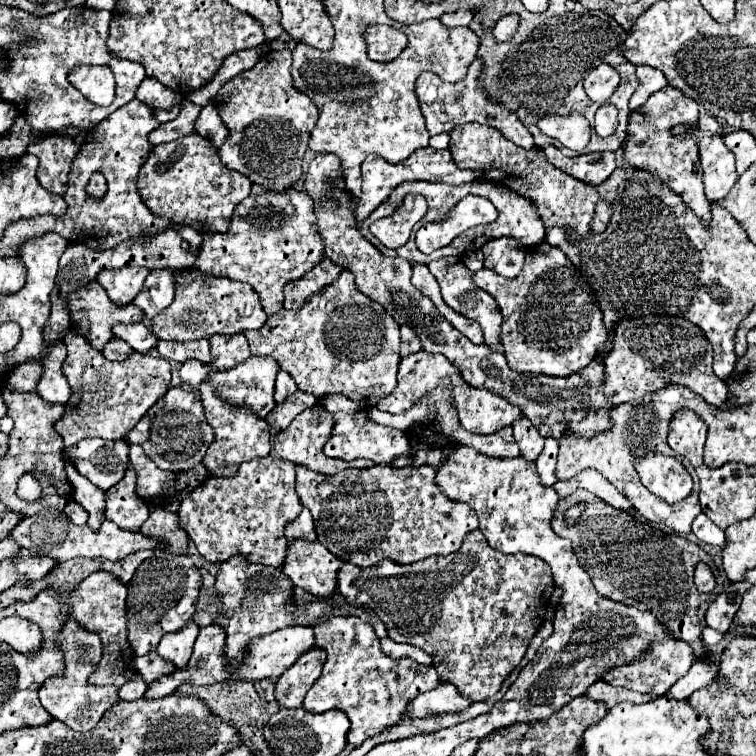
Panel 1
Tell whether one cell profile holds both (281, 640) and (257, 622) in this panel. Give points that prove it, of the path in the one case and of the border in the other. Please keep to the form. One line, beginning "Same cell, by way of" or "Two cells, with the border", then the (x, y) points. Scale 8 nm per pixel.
Two cells, with the border (229, 674), (233, 674), (235, 670), (241, 668), (246, 662), (248, 645), (254, 639), (275, 633), (284, 627), (313, 626)

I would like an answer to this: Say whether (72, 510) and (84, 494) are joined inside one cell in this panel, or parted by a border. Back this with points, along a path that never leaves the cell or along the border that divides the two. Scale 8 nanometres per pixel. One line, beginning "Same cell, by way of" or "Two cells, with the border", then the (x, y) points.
Two cells, with the border (71, 500), (76, 501), (76, 503), (79, 504), (81, 508), (84, 508), (88, 512), (89, 519), (87, 524)

